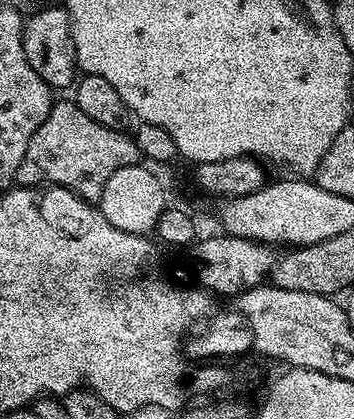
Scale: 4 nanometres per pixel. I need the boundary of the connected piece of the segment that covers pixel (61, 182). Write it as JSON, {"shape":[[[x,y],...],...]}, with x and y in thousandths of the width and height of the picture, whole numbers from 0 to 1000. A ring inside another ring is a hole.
{"shape":[[[155,239],[136,265],[136,284],[102,303],[102,322],[68,360],[68,379],[51,401],[48,439],[62,446],[107,446],[121,437],[167,451],[198,451],[246,484],[288,477],[294,437],[319,413],[353,394],[387,394],[395,384],[390,344],[364,315],[282,303],[271,284],[249,284],[206,239]]]}

